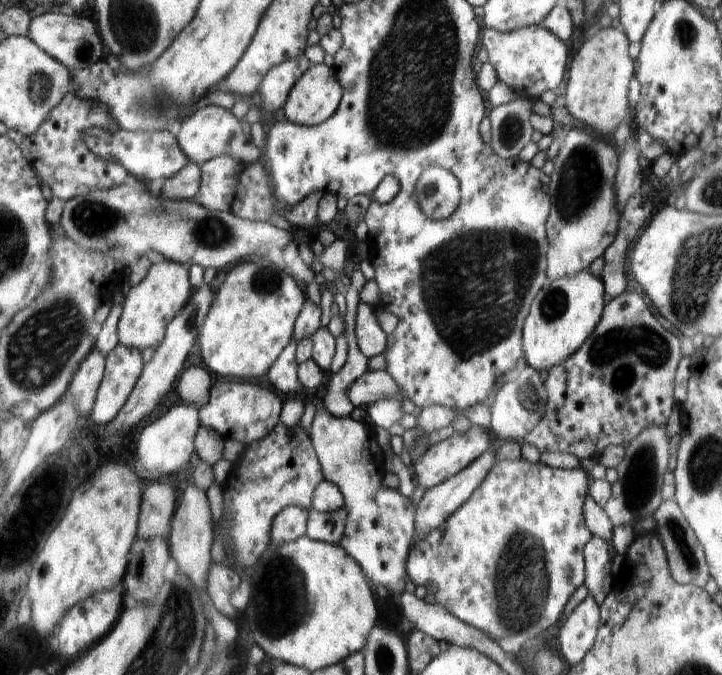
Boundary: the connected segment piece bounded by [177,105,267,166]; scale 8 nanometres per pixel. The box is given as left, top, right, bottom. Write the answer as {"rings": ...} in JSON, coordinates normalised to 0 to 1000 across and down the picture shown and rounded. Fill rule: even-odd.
{"rings":[[[280,157],[269,172],[259,175],[248,193],[247,207],[263,234],[263,241],[271,241],[280,246],[288,237],[299,231],[324,231],[330,240],[359,239],[368,244],[366,225],[352,213],[341,213],[341,201],[332,190],[332,181],[320,163],[303,157]]]}

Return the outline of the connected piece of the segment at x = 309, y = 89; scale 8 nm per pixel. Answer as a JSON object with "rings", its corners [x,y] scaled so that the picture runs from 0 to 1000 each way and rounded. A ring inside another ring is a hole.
{"rings":[[[434,96],[407,123],[393,160],[396,178],[418,187],[440,187],[468,163],[472,124],[460,99]]]}

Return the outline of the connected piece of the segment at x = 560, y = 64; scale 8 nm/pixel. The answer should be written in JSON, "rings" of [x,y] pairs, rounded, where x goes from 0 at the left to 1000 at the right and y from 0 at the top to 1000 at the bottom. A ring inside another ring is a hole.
{"rings":[[[752,36],[727,39],[712,47],[687,47],[670,41],[668,65],[676,76],[676,89],[687,104],[690,119],[704,124],[720,145],[745,148],[751,136],[773,133],[773,127],[781,119],[787,71]]]}

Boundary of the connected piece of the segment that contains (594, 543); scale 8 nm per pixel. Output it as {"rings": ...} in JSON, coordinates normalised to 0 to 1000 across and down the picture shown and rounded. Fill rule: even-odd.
{"rings":[[[823,794],[809,815],[810,822],[810,867],[816,880],[830,896],[839,889],[839,868],[837,868],[837,839],[842,833],[839,796]]]}

